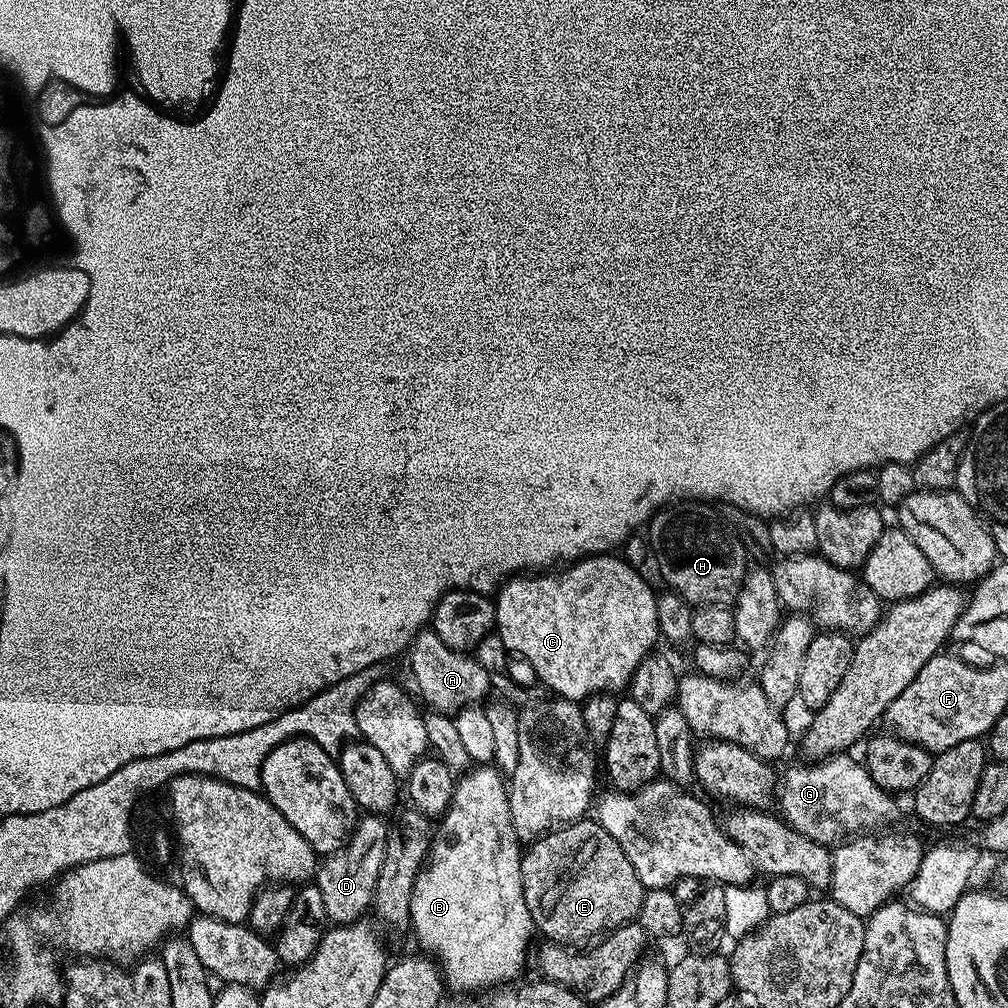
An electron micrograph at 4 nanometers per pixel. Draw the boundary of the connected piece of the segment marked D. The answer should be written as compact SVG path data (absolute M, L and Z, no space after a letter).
M364 814L361 820L355 821L351 835L345 841L344 845L334 853L325 855L319 861L314 883L318 890L322 890L322 902L326 902L326 914L328 920L335 925L354 924L361 919L372 907L372 895L378 882L378 870L382 870L382 854L386 838L388 837L389 825L383 824L381 817L376 814Z

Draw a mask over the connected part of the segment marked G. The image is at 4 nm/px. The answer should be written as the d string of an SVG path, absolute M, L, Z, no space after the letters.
M837 754L815 762L803 762L788 768L784 772L784 781L778 784L779 815L798 834L810 838L814 842L825 846L835 846L845 839L848 834L868 834L873 830L884 830L900 816L900 808L896 805L897 797L880 788L870 778L868 769L852 754Z

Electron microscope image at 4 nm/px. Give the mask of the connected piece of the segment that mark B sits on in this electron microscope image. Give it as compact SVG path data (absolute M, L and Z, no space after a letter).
M492 766L465 771L457 779L450 806L439 817L438 824L440 829L437 832L435 829L431 837L428 858L414 882L410 898L411 931L416 931L417 942L425 948L421 949L434 957L445 985L456 988L452 990L457 993L472 994L519 981L524 963L530 960L527 948L532 932L534 936L534 925L522 890L522 844L516 839L510 818L505 777Z

